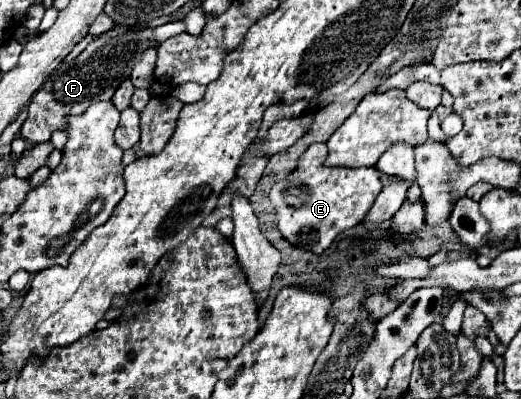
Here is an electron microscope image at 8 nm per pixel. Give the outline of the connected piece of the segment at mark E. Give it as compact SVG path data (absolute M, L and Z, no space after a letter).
M299 163L295 171L273 185L269 201L277 215L279 233L291 245L323 253L339 233L355 227L367 217L381 189L383 183L375 167L309 167Z

